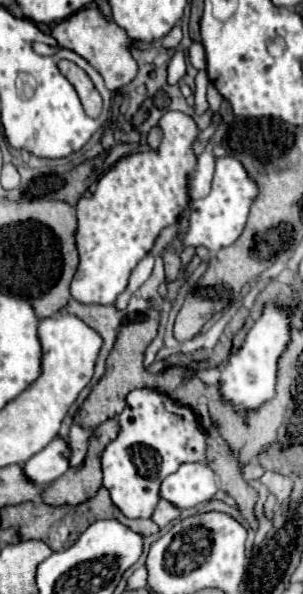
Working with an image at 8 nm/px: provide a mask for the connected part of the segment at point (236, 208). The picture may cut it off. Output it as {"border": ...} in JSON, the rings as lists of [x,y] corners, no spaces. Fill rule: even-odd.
{"border":[[[235,157],[217,159],[211,193],[203,199],[193,201],[191,223],[189,223],[187,231],[177,235],[169,245],[177,253],[181,253],[185,247],[207,247],[209,251],[217,253],[219,249],[233,245],[247,225],[249,209],[251,209],[257,195],[259,195],[259,187],[239,159],[235,159]]]}

